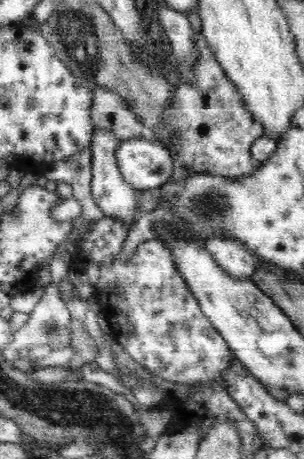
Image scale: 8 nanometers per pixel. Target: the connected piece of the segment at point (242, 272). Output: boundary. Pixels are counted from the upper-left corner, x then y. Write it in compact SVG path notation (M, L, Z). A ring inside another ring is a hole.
M214 236L206 243L207 251L216 259L216 265L225 271L225 274L238 279L254 281L254 268L256 260L248 249L236 244L236 239L228 240L228 237Z

